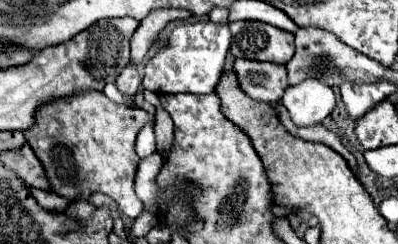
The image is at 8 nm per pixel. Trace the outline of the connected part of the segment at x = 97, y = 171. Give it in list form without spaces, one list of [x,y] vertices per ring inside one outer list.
[[[82,91],[82,95],[70,95],[70,99],[56,99],[54,103],[46,103],[46,107],[42,107],[42,111],[38,111],[34,117],[34,127],[30,127],[30,131],[24,131],[24,137],[32,145],[36,157],[42,161],[52,191],[66,197],[68,201],[86,201],[92,193],[100,191],[112,197],[124,215],[136,219],[142,213],[142,201],[134,193],[134,173],[140,161],[134,151],[134,141],[138,131],[148,123],[154,125],[154,115],[146,113],[144,109],[118,105],[110,101],[102,91]]]

